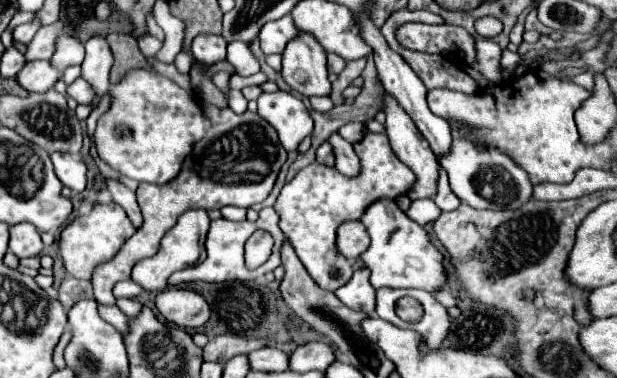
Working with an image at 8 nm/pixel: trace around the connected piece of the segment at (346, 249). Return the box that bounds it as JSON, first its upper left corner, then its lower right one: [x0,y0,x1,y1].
[336,221,370,261]

